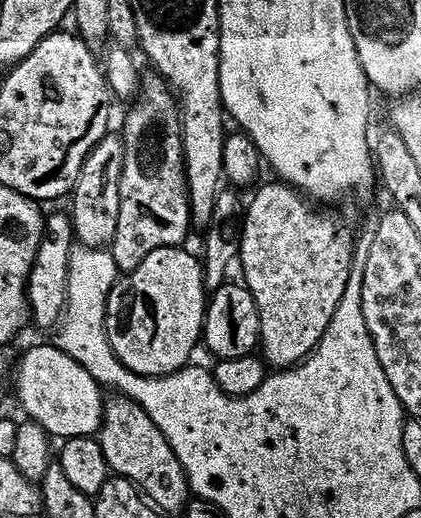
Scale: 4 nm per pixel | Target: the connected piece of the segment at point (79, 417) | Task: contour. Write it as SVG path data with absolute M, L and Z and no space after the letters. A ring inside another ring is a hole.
M55 343L36 344L24 352L16 364L16 396L24 407L23 415L37 420L49 437L91 436L99 433L100 419L104 416L105 397L100 396L102 385L70 354L57 348Z

